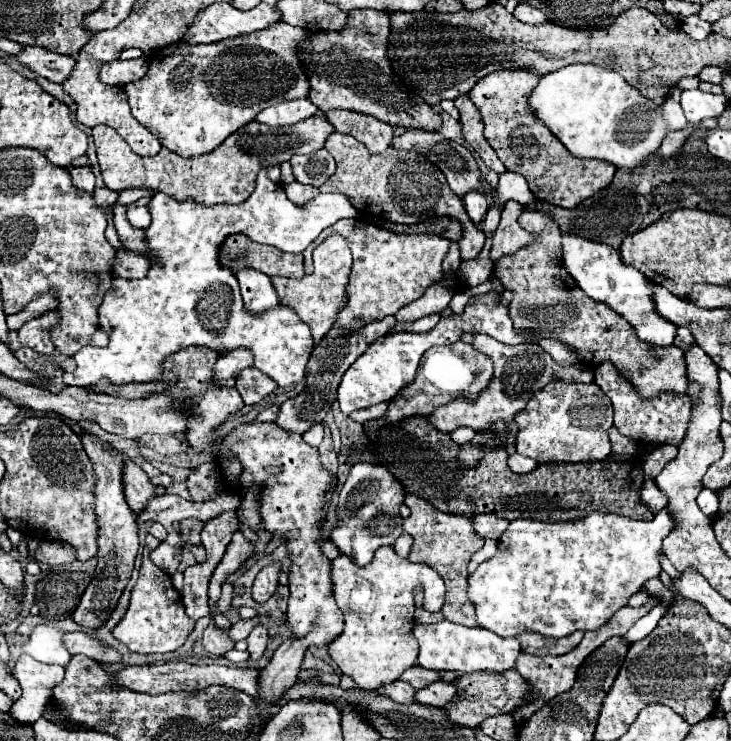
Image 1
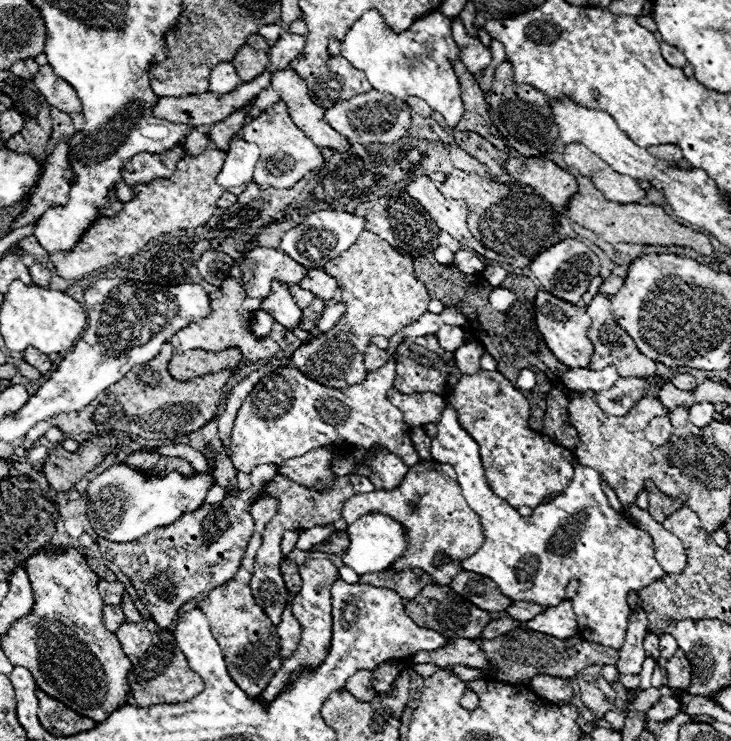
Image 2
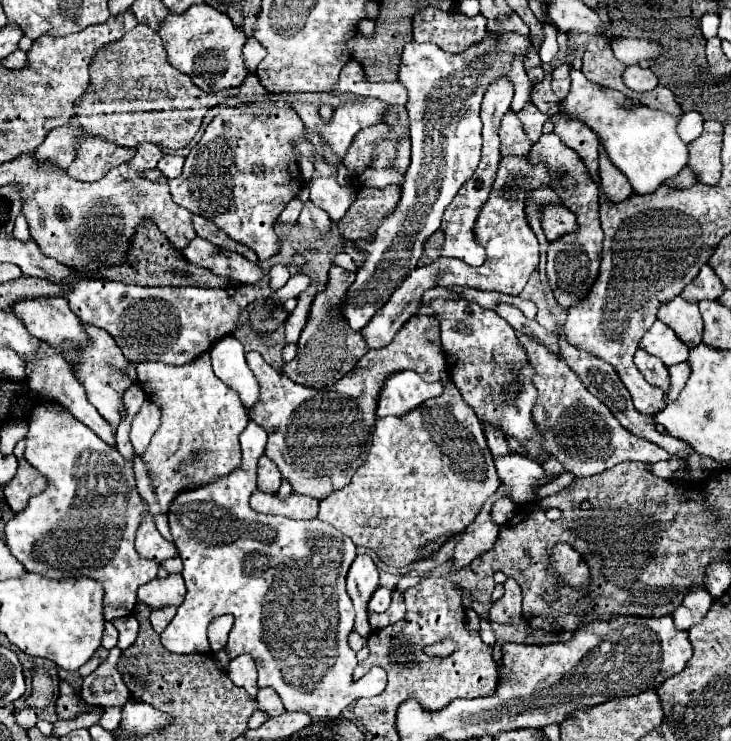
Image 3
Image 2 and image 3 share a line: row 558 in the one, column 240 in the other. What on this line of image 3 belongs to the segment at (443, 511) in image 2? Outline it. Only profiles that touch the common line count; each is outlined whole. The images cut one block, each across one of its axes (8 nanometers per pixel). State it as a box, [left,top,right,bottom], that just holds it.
[136,352,248,510]

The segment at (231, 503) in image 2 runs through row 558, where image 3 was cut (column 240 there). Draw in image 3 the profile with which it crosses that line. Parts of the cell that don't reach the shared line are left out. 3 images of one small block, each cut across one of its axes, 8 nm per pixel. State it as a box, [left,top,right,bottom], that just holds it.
[170,104,316,262]

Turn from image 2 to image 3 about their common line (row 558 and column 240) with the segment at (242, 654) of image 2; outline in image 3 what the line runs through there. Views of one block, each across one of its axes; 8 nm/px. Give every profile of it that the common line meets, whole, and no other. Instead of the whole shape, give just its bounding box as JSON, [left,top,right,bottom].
[192,216,258,262]

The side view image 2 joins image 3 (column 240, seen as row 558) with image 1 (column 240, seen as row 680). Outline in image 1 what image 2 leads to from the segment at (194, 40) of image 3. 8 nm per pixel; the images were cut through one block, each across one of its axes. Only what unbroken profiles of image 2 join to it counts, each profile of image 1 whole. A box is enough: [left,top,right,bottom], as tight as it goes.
[124,22,310,158]

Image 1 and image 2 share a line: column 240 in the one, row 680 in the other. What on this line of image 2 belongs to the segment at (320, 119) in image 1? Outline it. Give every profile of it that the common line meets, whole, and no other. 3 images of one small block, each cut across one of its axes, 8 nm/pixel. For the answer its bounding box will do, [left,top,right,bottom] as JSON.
[116,618,204,708]

